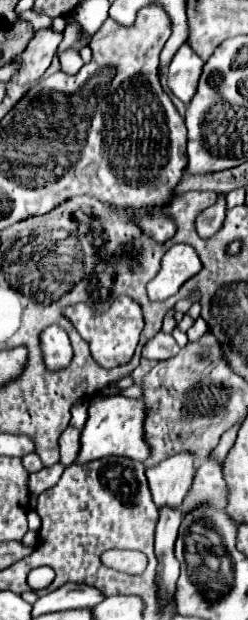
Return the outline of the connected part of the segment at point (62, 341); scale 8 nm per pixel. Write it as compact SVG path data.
M49 326L41 334L41 350L45 354L45 364L49 366L49 370L59 370L69 366L73 358L69 336L61 326Z

